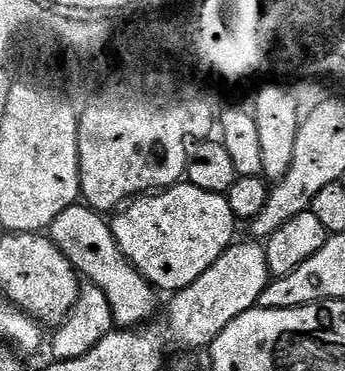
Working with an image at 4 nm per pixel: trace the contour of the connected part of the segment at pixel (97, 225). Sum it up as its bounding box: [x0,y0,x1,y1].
[49,203,156,327]

